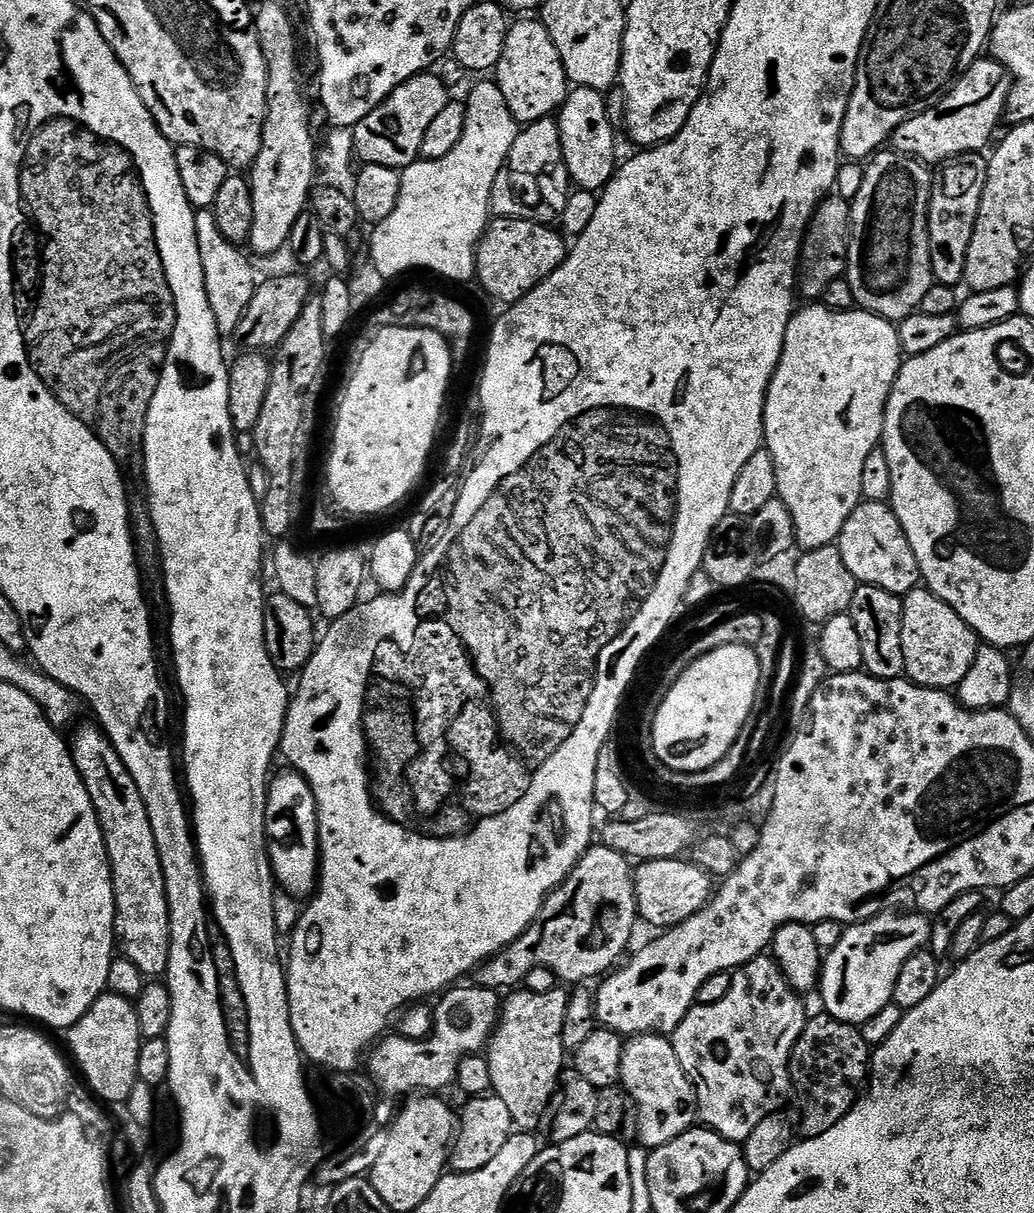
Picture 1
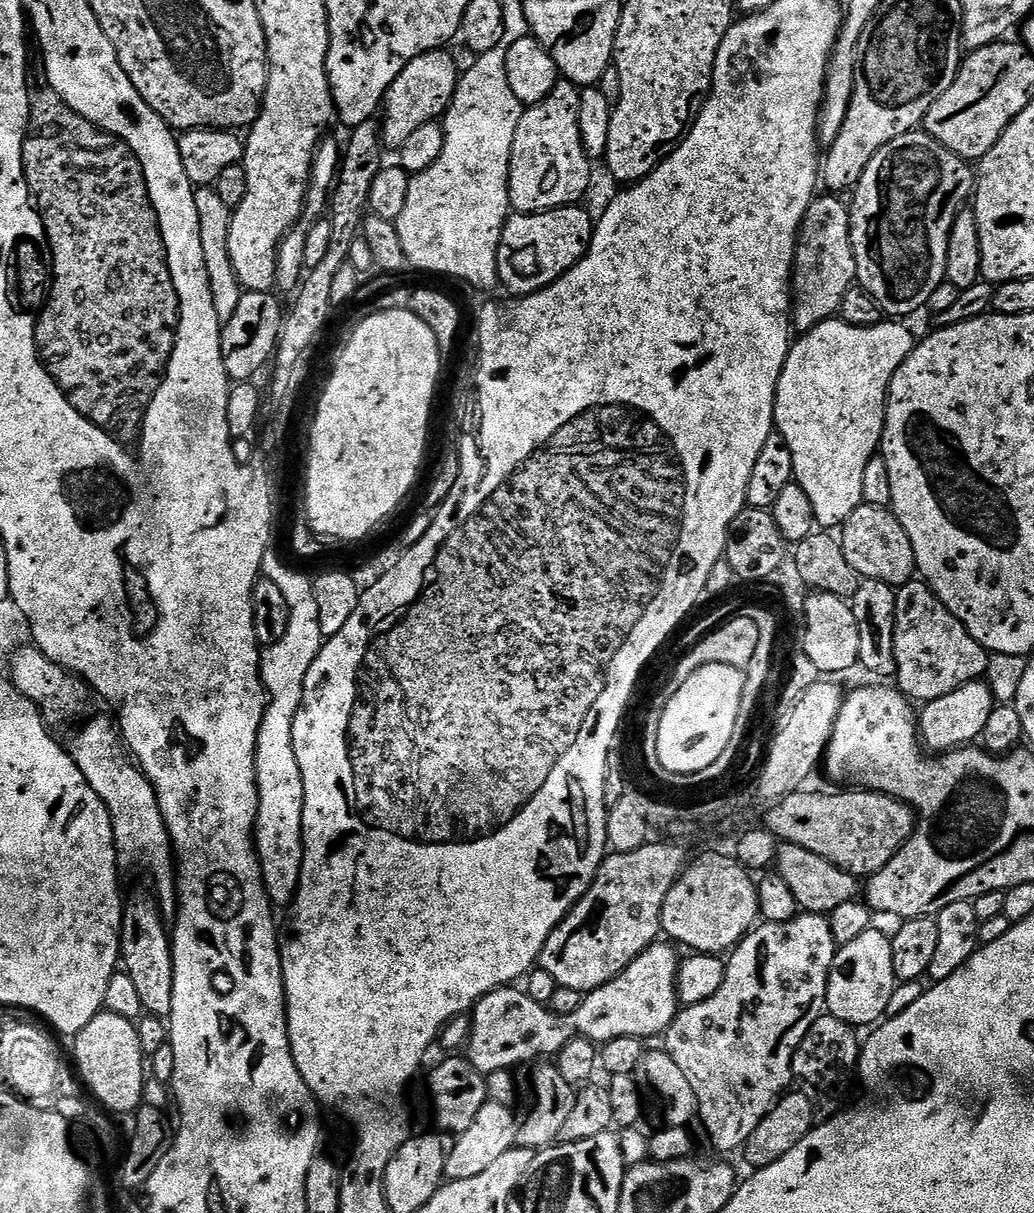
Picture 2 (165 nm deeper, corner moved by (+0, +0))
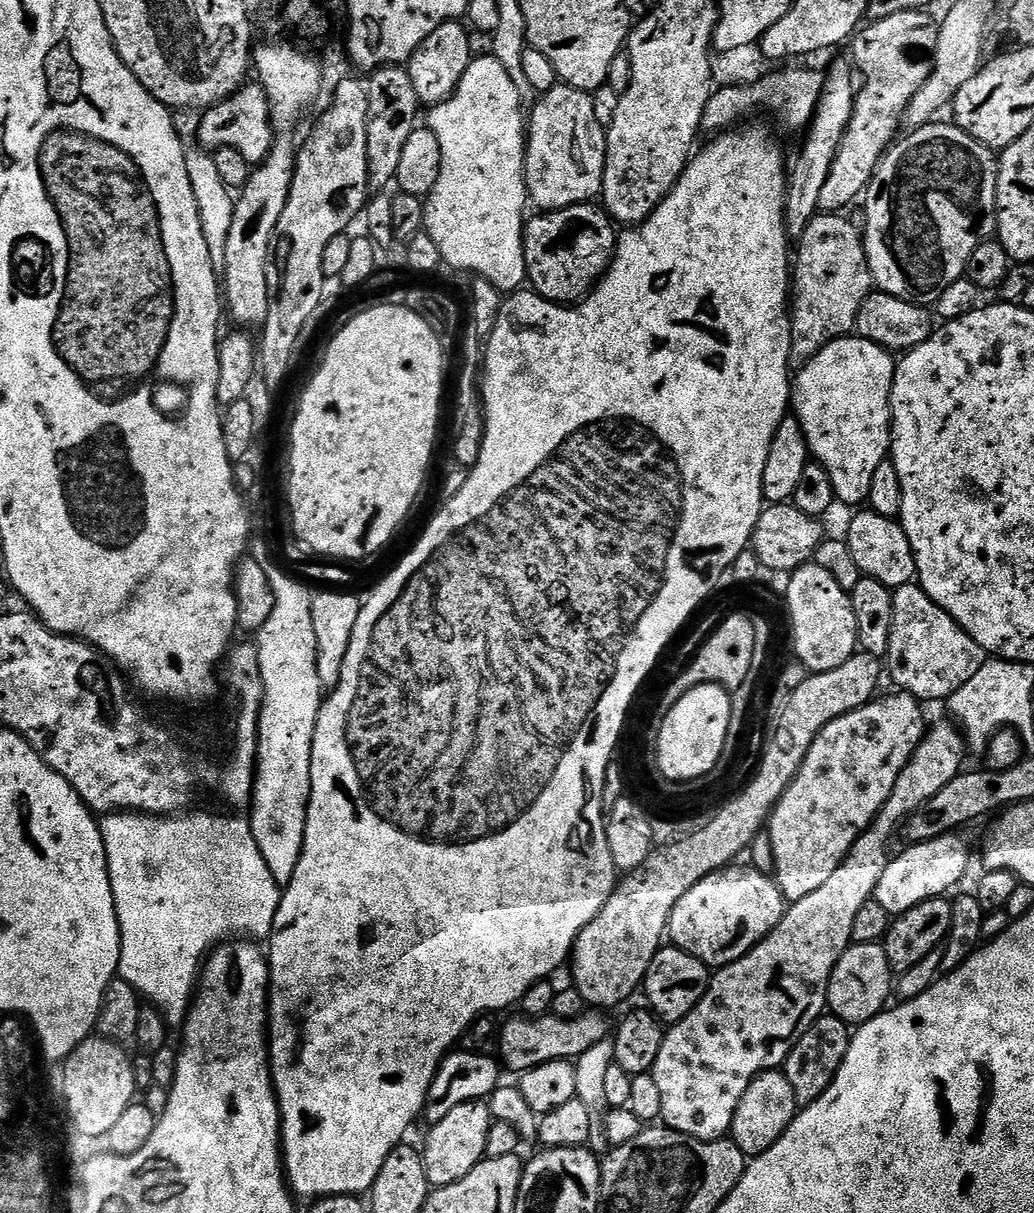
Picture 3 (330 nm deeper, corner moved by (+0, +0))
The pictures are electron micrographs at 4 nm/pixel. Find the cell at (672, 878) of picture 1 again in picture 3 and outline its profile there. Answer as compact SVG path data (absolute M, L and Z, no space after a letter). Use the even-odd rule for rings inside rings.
M729 866L720 869L719 872L711 872L706 878L702 878L682 898L678 898L678 906L670 914L667 939L673 945L698 958L702 963L719 970L726 964L732 964L735 960L741 960L747 952L778 926L778 922L784 917L786 901L780 885L771 875L764 875L758 869L751 866L736 868Z

